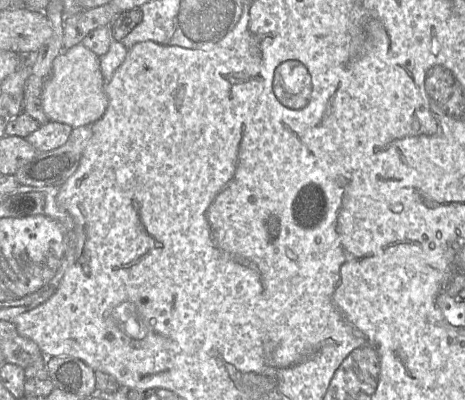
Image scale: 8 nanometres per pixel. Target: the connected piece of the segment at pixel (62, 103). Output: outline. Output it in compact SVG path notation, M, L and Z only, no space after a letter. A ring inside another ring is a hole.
M83 44L63 50L53 62L51 74L43 87L41 100L50 121L68 124L72 128L97 122L108 106L100 57Z

